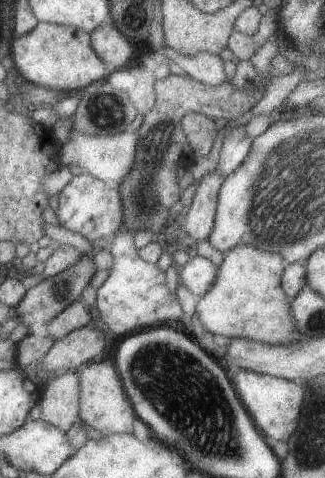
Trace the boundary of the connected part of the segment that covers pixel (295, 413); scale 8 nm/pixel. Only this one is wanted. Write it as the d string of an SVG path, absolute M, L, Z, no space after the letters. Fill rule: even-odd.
M241 368L231 376L240 397L265 436L272 442L273 440L287 442L289 436L296 432L297 425L299 425L299 410L301 410L301 402L303 402L301 386L297 386L294 381L283 377L264 375Z

